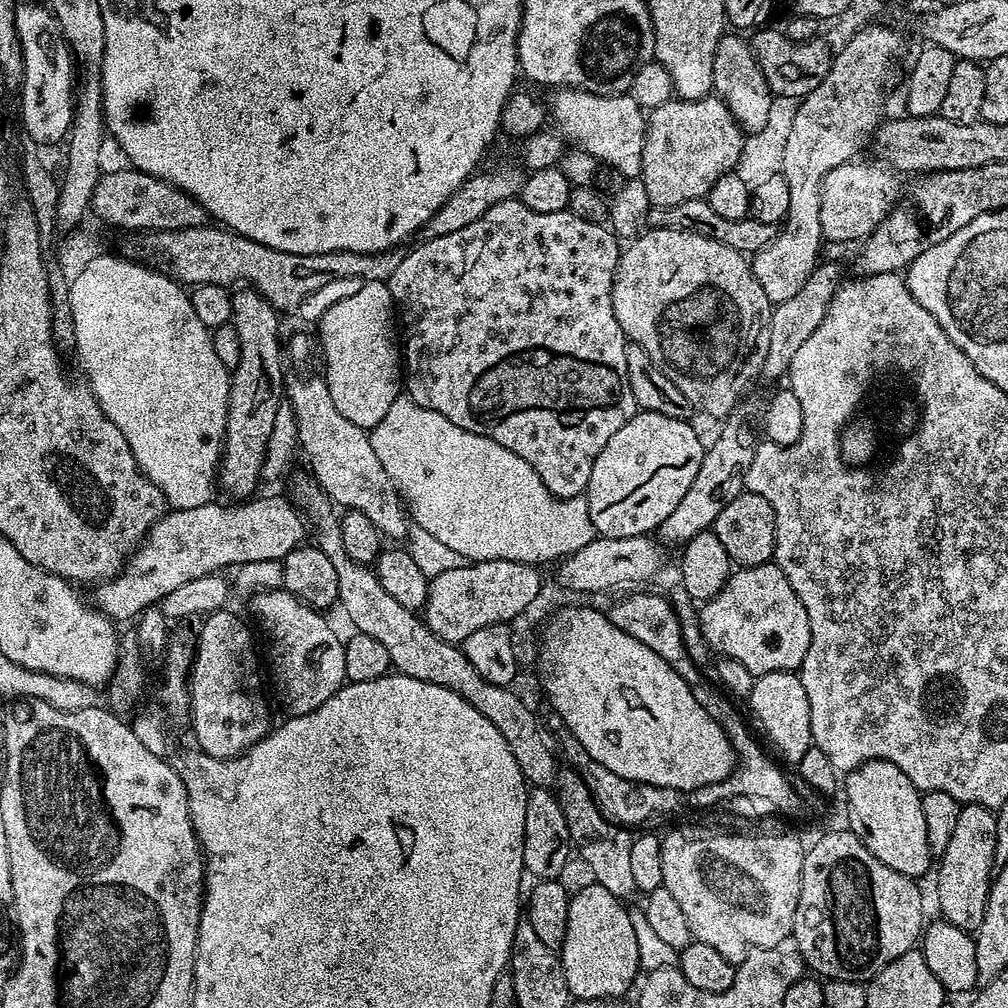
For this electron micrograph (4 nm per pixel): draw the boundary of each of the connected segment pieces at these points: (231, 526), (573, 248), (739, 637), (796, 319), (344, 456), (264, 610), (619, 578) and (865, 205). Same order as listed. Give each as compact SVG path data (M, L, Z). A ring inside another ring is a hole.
M259 496L232 507L213 502L194 506L194 510L172 508L124 561L120 575L95 585L95 607L113 622L132 622L147 608L159 605L178 586L224 570L220 568L232 570L248 562L283 561L286 554L305 543L306 521L291 499Z
M519 198L498 202L494 206L490 206L490 210L486 210L486 214L482 214L482 218L478 218L478 222L470 222L470 226L465 226L462 230L454 230L454 234L442 234L442 238L424 240L413 252L405 251L402 262L398 262L398 270L394 270L394 274L386 281L395 311L398 313L399 323L402 325L403 331L404 328L408 331L408 337L403 337L402 340L402 380L406 385L408 399L418 402L418 406L426 406L426 410L434 410L438 414L450 418L450 422L454 422L454 426L462 426L462 430L470 430L474 434L490 438L494 442L498 442L498 446L506 446L506 450L518 454L518 458L526 458L526 462L530 462L530 466L538 474L538 478L542 478L546 490L550 490L550 494L557 496L560 500L569 500L587 493L590 470L594 470L594 462L598 458L598 454L602 454L602 446L606 446L606 442L610 442L610 438L614 438L614 434L618 434L618 430L622 430L622 426L626 426L626 422L630 422L630 418L638 411L630 384L624 384L624 376L620 376L620 368L616 368L616 372L608 372L608 376L604 376L604 380L600 380L600 384L604 384L604 392L608 392L608 396L612 396L612 400L592 400L592 360L588 360L588 380L580 380L580 376L584 376L584 372L580 372L580 352L588 352L588 356L592 356L592 336L588 336L588 340L580 340L580 316L576 316L576 336L572 336L572 332L564 332L564 316L568 316L568 312L572 312L572 304L576 304L576 312L580 312L580 300L592 300L592 268L604 268L604 227L605 225L602 224L586 222L583 218L578 218L573 212L567 210L554 214L538 214L538 210L530 210L530 206L523 204ZM572 340L576 340L576 356L572 356Z
M775 562L753 568L737 567L727 582L710 599L703 601L698 612L698 625L713 653L742 662L755 677L774 671L795 673L806 658L806 650L810 650L810 618L806 618L806 606L798 602L798 594L794 594L790 582L786 582L786 574L782 574Z
M817 263L810 278L806 278L802 290L798 290L798 294L793 294L791 298L786 298L786 302L773 307L772 316L768 320L768 342L762 365L763 379L776 380L779 376L781 379L787 373L795 352L806 343L810 334L814 334L814 330L818 330L818 322L826 318L830 302L841 286L840 269L839 263Z
M316 376L306 382L298 378L289 386L287 383L284 394L294 410L301 451L303 455L305 452L311 475L320 488L335 505L364 513L383 537L390 537L394 542L403 541L410 527L407 511L374 451L371 435L339 414L323 377Z
M277 586L268 591L259 591L251 597L252 612L260 623L260 628L269 636L268 660L272 663L272 680L280 691L280 700L284 703L288 716L310 714L310 710L318 710L326 698L330 698L343 688L346 683L346 658L344 657L344 640L328 625L323 611L312 608L302 602L294 594L285 592Z
M631 536L630 538L606 538L591 540L582 550L572 556L565 556L559 561L558 580L565 588L572 591L606 591L620 586L624 582L653 579L660 568L661 545L648 536Z
M849 162L834 166L820 187L820 225L824 240L860 242L868 237L892 211L902 192L901 177L883 163Z

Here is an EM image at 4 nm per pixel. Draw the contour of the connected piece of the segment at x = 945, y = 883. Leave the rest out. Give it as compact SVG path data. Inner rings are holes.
M966 804L958 814L954 834L946 850L938 858L936 872L936 900L940 903L939 915L948 923L965 930L980 927L986 914L988 892L994 877L994 842L996 841L996 817L993 809L980 804Z

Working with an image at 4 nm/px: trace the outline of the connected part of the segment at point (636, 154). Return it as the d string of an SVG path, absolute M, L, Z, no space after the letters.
M557 88L551 93L550 120L569 145L594 154L600 163L624 178L639 177L642 170L646 112L631 94L599 96L580 88Z

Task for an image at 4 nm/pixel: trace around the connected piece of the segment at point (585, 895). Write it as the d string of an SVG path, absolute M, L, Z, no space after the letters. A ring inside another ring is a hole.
M588 882L585 888L571 893L566 914L566 938L558 949L569 997L576 1000L614 1000L627 997L632 983L634 988L642 969L630 911L624 906L623 899L595 882Z

